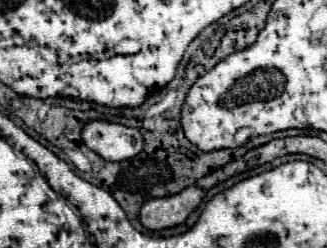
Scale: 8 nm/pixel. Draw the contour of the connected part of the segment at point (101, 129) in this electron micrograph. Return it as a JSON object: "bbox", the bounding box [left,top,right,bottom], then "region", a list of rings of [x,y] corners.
{"bbox":[81,120,143,162],"region":[[[89,120],[81,130],[81,138],[87,148],[111,162],[133,158],[143,150],[143,136],[137,128],[107,120]]]}

